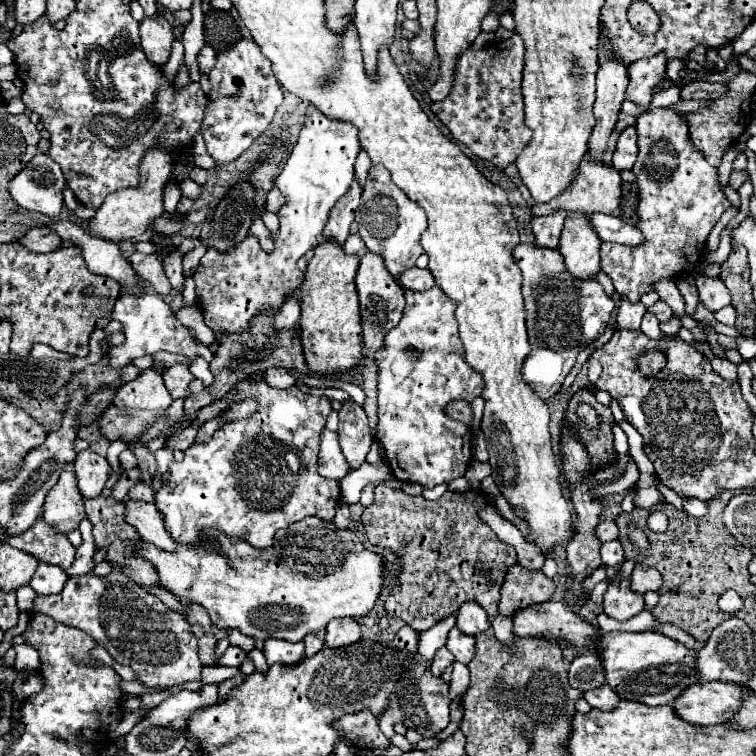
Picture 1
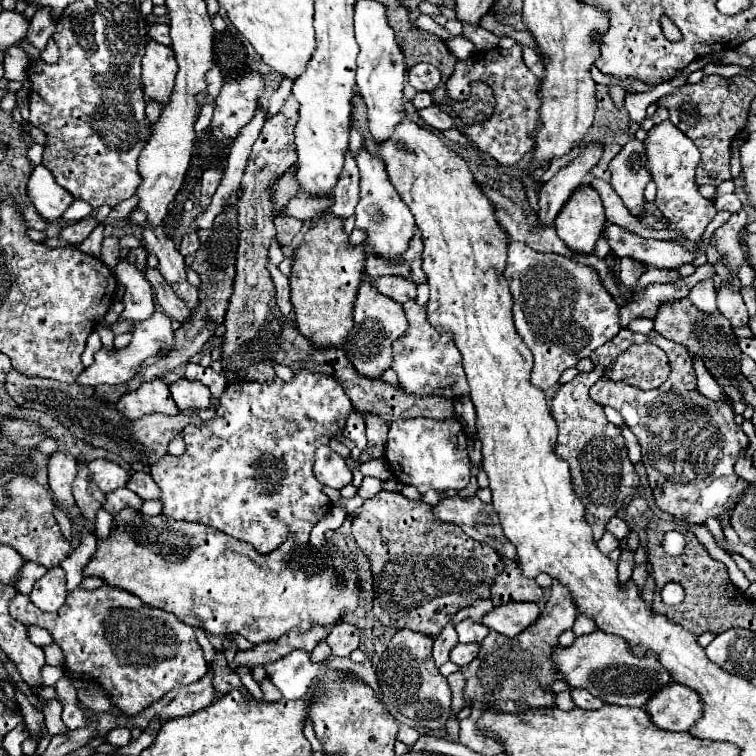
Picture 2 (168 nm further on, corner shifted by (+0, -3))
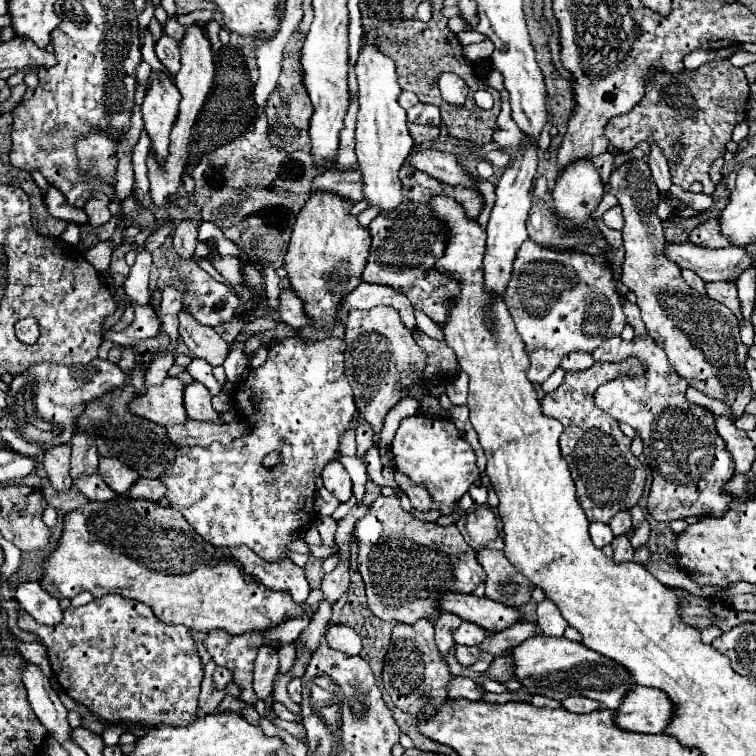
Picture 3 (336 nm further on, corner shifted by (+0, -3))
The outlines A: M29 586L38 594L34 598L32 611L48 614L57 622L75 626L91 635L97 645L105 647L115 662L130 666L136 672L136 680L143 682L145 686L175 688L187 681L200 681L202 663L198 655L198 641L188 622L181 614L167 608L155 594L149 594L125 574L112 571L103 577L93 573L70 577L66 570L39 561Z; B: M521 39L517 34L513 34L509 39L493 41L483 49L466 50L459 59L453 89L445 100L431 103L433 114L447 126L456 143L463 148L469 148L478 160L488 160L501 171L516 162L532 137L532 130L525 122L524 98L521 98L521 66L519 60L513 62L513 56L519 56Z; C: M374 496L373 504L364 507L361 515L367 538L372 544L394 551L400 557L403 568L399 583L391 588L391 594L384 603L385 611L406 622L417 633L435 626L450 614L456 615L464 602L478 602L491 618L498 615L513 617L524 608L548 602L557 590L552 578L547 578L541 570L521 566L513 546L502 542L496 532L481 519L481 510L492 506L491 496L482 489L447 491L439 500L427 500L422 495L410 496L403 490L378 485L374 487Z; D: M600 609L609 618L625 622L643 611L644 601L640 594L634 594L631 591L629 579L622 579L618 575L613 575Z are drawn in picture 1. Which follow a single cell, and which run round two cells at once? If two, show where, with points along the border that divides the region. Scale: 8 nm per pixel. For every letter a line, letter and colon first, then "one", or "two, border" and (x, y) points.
A: two, border (70, 577), (58, 592), (38, 595)
B: one
C: two, border (517, 563), (504, 575), (499, 589), (498, 614)
D: one

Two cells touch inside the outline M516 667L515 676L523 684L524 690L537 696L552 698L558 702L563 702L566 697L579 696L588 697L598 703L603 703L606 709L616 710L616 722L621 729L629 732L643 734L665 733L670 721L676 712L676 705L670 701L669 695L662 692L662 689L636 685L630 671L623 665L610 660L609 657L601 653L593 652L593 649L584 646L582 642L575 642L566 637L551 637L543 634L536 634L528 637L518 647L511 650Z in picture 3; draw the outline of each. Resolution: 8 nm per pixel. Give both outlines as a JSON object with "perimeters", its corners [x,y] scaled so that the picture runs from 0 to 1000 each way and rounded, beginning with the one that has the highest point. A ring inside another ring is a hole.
{"perimeters":[[[[712,837],[694,845],[676,862],[683,898],[692,905],[693,913],[738,929],[745,929],[749,922],[770,919],[798,930],[802,938],[815,939],[832,913],[841,907],[833,888],[824,880],[784,862],[770,849],[754,848],[746,841],[729,843]]],[[[841,906],[815,938],[815,955],[827,967],[876,971],[893,942],[894,933],[876,911]]]]}

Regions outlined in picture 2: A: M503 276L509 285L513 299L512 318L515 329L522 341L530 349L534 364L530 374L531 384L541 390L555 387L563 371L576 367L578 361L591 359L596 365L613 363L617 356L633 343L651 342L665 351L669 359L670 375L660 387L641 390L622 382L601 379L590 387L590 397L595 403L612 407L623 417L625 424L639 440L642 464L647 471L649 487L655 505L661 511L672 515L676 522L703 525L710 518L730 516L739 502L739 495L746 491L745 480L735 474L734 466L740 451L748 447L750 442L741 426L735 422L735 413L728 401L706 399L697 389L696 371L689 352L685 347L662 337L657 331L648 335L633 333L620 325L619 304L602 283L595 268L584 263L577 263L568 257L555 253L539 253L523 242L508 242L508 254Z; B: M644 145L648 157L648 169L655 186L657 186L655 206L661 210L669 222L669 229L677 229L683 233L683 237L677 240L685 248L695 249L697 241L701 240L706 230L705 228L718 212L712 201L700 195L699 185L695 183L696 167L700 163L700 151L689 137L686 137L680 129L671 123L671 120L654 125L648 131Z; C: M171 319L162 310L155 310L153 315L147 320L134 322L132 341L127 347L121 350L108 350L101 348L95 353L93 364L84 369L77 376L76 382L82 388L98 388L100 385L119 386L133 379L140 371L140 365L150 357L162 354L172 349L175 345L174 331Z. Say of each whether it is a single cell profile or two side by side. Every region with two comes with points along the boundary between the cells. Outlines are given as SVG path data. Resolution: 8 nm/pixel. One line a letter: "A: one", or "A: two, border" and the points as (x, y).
A: two, border (621, 327), (616, 335), (596, 348), (587, 357)
B: one
C: one

